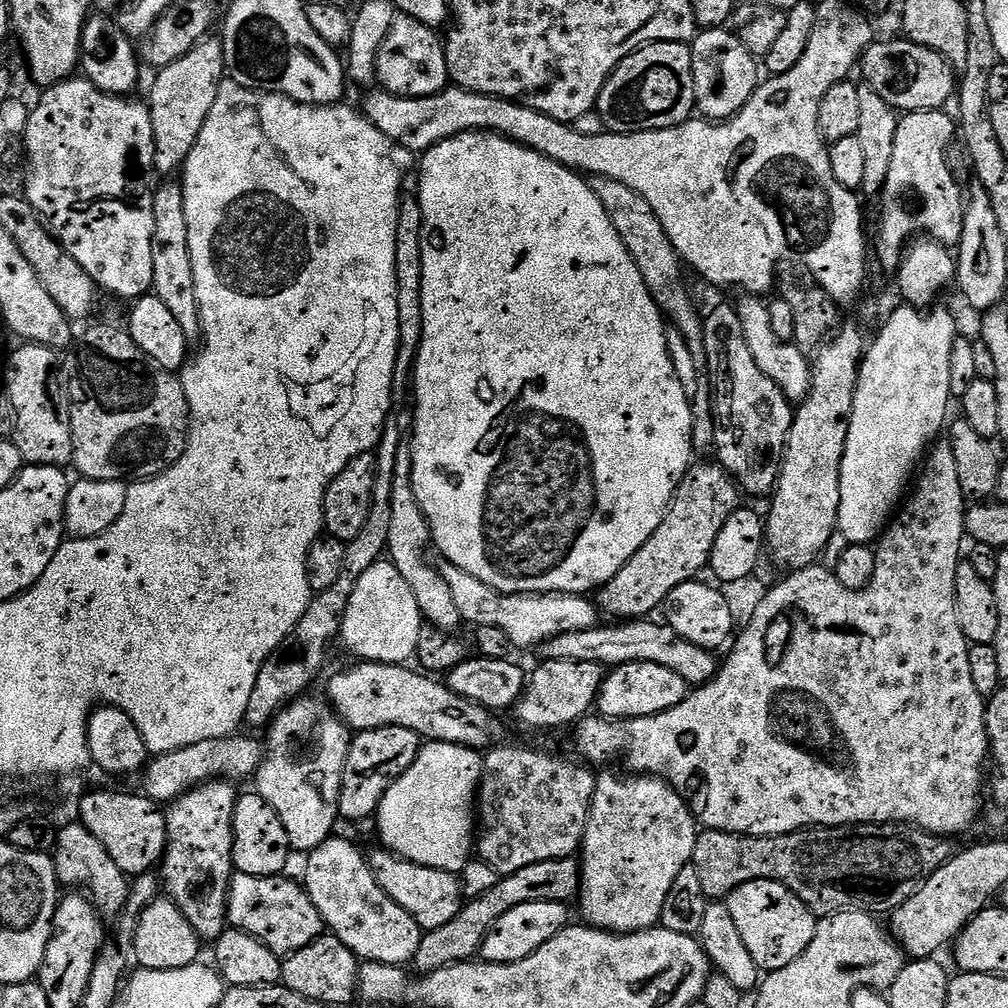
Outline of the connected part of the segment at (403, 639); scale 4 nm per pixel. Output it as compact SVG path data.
M382 558L370 566L354 588L346 608L340 640L364 662L379 664L409 663L416 655L424 619L414 592L390 560Z

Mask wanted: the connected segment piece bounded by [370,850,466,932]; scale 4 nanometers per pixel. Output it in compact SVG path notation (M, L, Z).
M387 850L379 851L370 856L378 886L382 886L382 890L386 890L386 894L390 894L390 898L394 898L394 902L398 902L398 906L402 906L402 910L406 910L406 914L410 914L410 918L414 918L414 922L424 932L446 926L446 922L450 922L464 907L466 897L460 888L457 873L415 864Z

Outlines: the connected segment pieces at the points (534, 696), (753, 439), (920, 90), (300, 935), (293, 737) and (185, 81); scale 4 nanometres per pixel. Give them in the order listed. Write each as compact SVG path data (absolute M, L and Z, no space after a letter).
M544 660L527 677L524 695L514 715L528 728L564 728L575 725L597 707L606 669L602 664Z
M735 307L716 308L712 313L707 313L704 322L704 345L710 357L710 372L714 377L714 411L716 413L716 447L714 452L717 457L720 455L718 463L721 468L728 471L728 475L736 481L737 485L747 495L749 492L752 496L766 495L765 497L767 497L769 494L775 493L776 482L780 479L780 466L784 459L784 448L788 444L788 435L792 429L793 405L784 397L782 390L778 390L778 386L774 382L770 382L770 378L766 378L766 374L762 374L762 370L758 370L758 362L754 362L754 357L750 355L750 346L746 346L746 334L742 331L742 322L738 318Z
M907 38L900 40L877 39L864 52L864 59L858 65L863 83L869 84L876 94L897 113L934 112L947 109L958 92L957 69L942 54L926 46L918 46Z
M236 872L228 887L228 922L233 928L258 938L273 954L293 956L325 935L324 919L303 883L287 880L287 875L255 876Z
M305 694L287 704L268 725L264 761L261 762L260 769L254 777L255 791L280 815L282 826L286 826L286 834L293 849L301 854L312 852L333 835L332 827L340 816L342 774L346 770L346 758L353 737L348 725L337 716L336 709L331 703L323 695L312 695Z
M215 38L201 40L190 54L159 69L155 75L156 81L146 103L152 111L156 171L161 177L168 178L171 172L179 173L183 169L190 158L190 150L194 150L194 144L198 142L198 134L202 134L202 126L206 126L206 118L210 118L220 81L226 76L223 43Z

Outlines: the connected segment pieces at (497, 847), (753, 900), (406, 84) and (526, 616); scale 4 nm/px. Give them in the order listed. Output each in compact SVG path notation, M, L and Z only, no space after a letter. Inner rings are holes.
M496 746L491 749L484 756L484 765L482 766L482 778L480 779L480 790L478 793L478 856L479 859L484 860L490 866L494 866L494 870L500 873L501 877L509 876L514 874L518 870L526 870L526 866L534 866L534 862L550 862L554 858L562 858L563 856L572 856L573 854L579 853L581 851L582 845L584 843L584 831L588 825L588 811L592 805L592 799L594 798L594 790L596 789L596 776L594 775L593 769L588 766L581 766L575 759L567 760L564 756L551 756L548 752L539 752L536 748L500 748L504 746Z
M776 880L746 882L726 897L726 903L738 925L738 934L742 934L742 942L746 942L746 950L750 950L754 962L758 962L765 973L790 966L790 962L794 962L794 958L810 946L810 938L814 938L818 923L816 913L808 909L786 885Z
M397 15L394 26L390 26L390 34L386 34L386 42L382 42L376 67L379 87L391 96L410 98L426 98L449 87L450 77L444 53L444 40L436 35L437 29L418 22L418 18Z
M441 559L438 567L442 578L446 578L450 590L454 593L454 603L458 605L461 621L476 628L498 626L498 630L510 634L513 649L536 650L560 634L597 627L598 609L587 595L567 596L564 592L541 592L531 596L507 596L505 592L494 590L494 586L486 586L486 582L474 578L474 574L458 570L458 566L454 566L448 560Z

